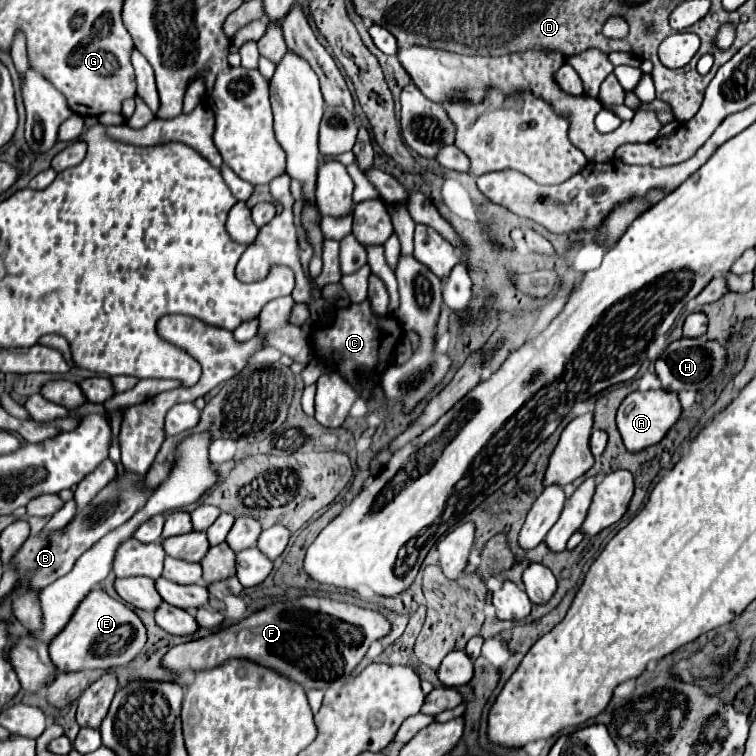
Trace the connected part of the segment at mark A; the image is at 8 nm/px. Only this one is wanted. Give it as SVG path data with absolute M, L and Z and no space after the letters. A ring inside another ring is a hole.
M664 388L646 390L646 392L636 390L636 392L628 394L622 400L622 404L618 408L618 416L616 416L618 430L622 434L622 440L624 440L626 448L630 452L638 452L638 450L644 450L648 446L656 444L674 426L674 422L678 420L680 412L682 412L682 406L678 402L678 396L674 392L664 390Z

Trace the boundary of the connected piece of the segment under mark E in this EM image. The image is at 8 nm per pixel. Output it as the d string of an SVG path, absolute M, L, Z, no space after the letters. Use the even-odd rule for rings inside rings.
M92 590L76 608L70 622L64 630L48 644L50 660L56 664L56 670L90 670L104 668L110 670L114 666L122 666L128 658L134 658L140 648L146 644L146 628L142 620L126 608L122 602L110 598L102 590Z

